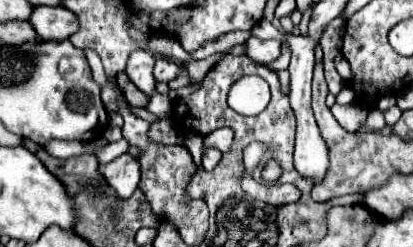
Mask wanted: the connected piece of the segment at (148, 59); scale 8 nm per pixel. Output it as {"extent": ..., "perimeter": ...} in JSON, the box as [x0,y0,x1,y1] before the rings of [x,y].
{"extent":[125,49,155,95],"perimeter":[[[143,49],[133,51],[127,59],[125,73],[145,95],[153,95],[153,87],[155,87],[153,65],[155,65],[155,57]]]}

